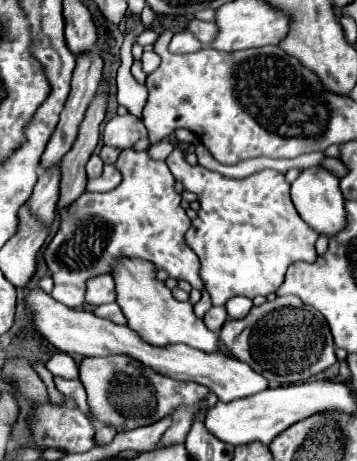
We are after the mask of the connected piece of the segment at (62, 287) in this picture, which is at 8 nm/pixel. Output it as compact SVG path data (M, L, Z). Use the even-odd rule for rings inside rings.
M124 149L116 161L116 167L122 173L122 183L108 191L108 193L88 193L80 195L70 207L62 209L60 215L60 229L56 237L50 241L50 245L44 249L44 257L48 263L48 269L54 277L54 289L52 297L72 309L80 307L84 303L84 283L92 275L100 273L110 273L110 265L116 257L140 257L152 261L158 269L166 269L170 277L184 279L188 281L194 289L202 291L204 281L198 277L200 275L200 263L194 255L194 251L186 245L184 235L190 227L190 219L186 211L180 207L180 195L174 191L174 175L170 173L168 165L164 161L154 161L148 157L146 151L134 151L134 149Z

